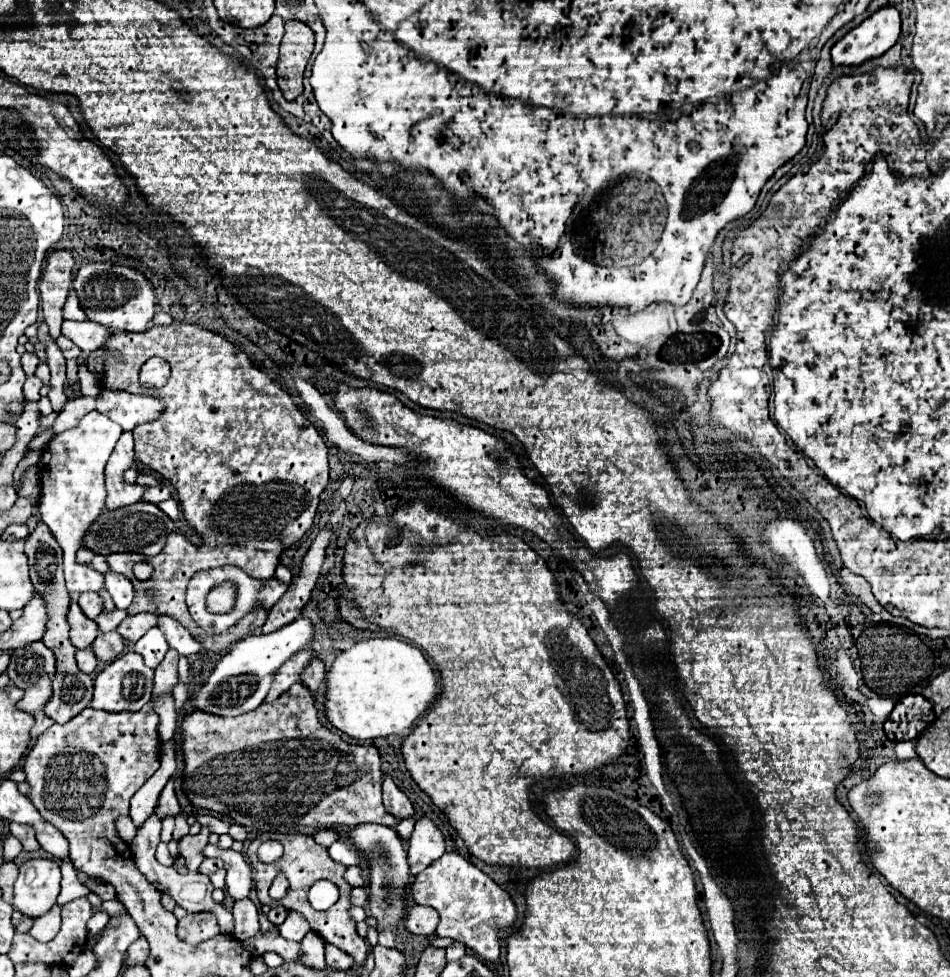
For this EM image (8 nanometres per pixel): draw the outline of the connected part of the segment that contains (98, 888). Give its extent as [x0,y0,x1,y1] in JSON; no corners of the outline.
[78,871,116,901]

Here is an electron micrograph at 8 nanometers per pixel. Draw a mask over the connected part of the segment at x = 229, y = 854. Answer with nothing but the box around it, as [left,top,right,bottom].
[214,847,252,899]

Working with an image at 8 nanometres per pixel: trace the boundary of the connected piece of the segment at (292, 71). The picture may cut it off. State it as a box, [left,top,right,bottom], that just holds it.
[278,21,314,101]

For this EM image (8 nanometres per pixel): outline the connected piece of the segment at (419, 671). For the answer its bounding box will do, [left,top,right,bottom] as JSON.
[326,639,438,739]

